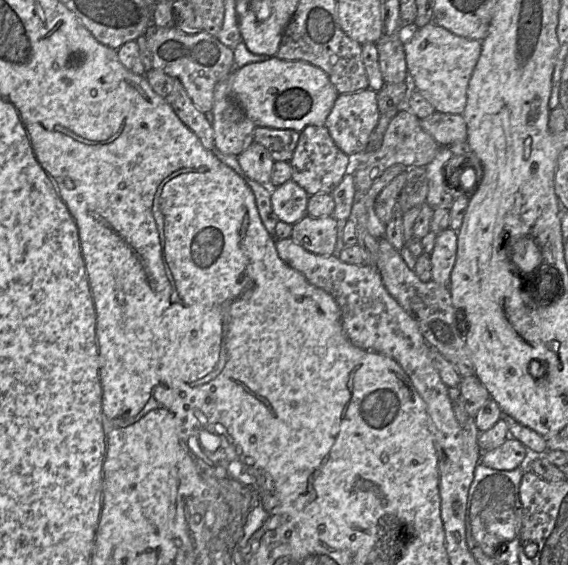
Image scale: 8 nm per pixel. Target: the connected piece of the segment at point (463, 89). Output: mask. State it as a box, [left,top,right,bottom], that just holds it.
[403,22,482,114]

